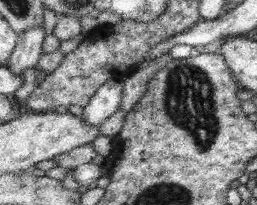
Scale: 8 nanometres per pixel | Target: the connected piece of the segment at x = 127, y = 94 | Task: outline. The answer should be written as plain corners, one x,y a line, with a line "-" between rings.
164,53
157,59
147,61
142,65
142,68
136,68
132,76
127,76
126,80
123,80
122,100
119,104
119,110
129,113
134,105
142,98
144,94
148,80
150,80
161,68
164,68
171,60
173,56

